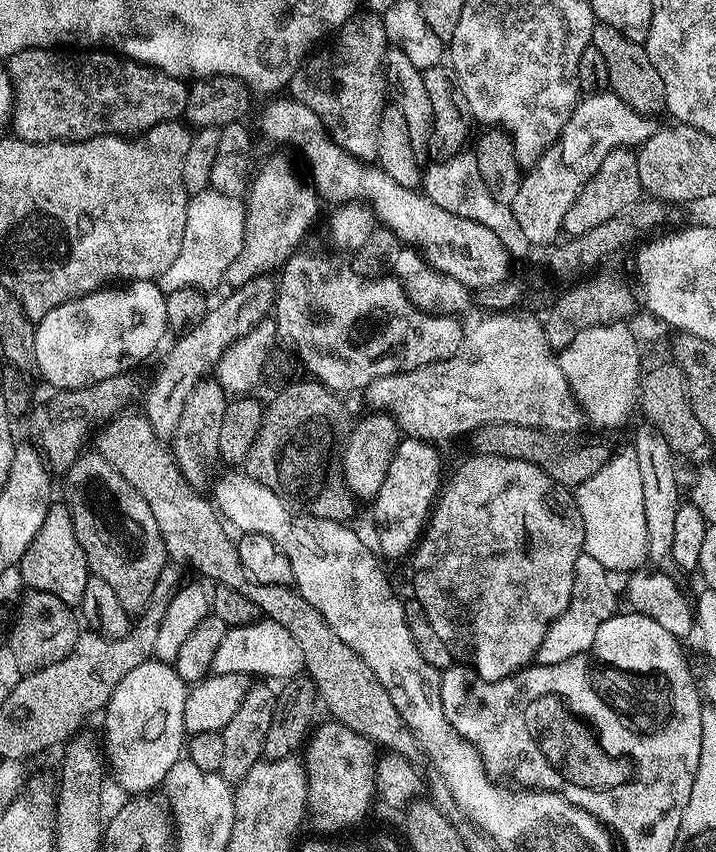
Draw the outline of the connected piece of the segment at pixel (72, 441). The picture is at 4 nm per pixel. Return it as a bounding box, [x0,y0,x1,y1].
[26,375,132,473]

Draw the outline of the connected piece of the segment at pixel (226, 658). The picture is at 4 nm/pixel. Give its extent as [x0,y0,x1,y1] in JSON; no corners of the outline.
[212,618,303,682]

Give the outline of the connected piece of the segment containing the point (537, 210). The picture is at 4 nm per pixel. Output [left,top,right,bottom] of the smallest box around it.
[510,90,658,246]

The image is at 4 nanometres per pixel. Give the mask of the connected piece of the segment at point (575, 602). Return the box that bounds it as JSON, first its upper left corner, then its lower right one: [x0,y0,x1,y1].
[535,552,617,664]

